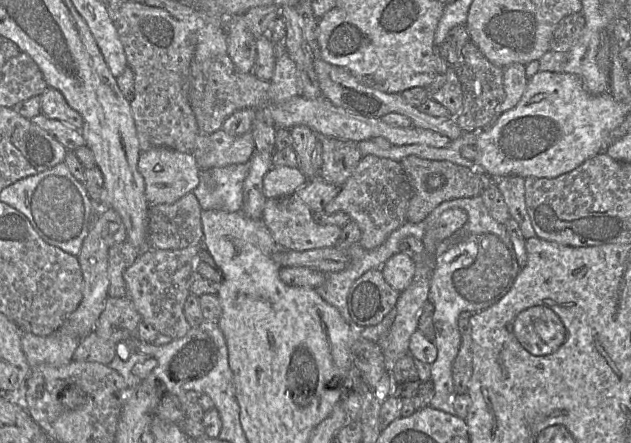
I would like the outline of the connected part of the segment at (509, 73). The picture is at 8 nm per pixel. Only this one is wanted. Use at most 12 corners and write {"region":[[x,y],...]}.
{"region":[[526,65],[503,68],[505,99],[492,120],[478,132],[493,128],[500,116],[514,108],[527,87]]}

